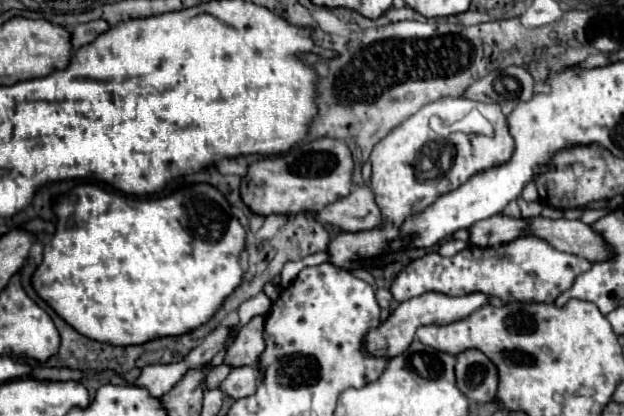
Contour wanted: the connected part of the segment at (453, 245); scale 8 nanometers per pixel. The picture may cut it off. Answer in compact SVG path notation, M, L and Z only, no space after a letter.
M449 239L447 243L443 243L443 245L439 247L439 255L443 255L443 257L451 257L451 255L455 255L455 253L463 251L465 247L467 247L467 243L465 243L465 241L457 241L457 239Z

